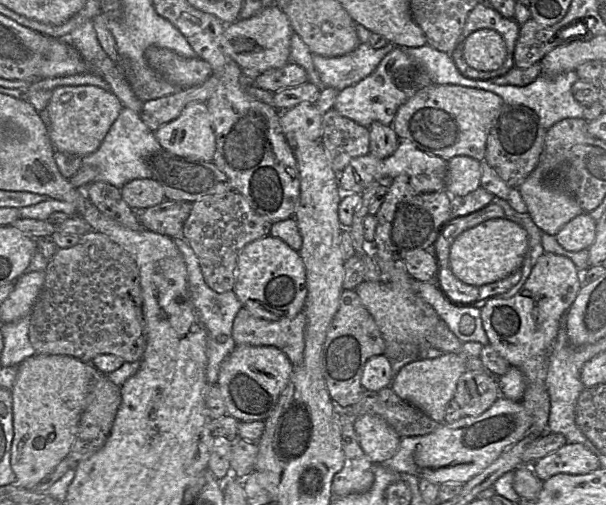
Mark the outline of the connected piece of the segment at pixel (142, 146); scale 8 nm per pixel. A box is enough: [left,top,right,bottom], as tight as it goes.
[80,107,160,189]

